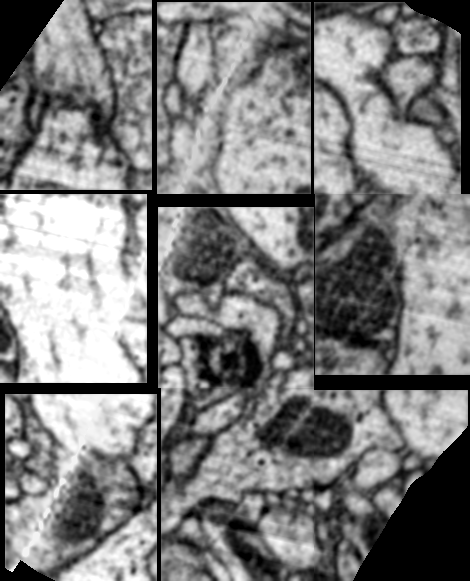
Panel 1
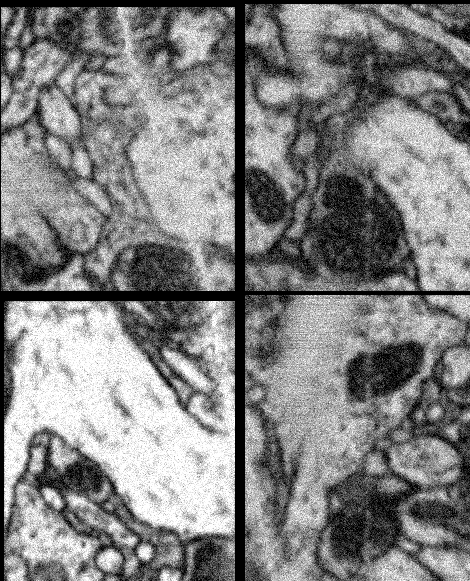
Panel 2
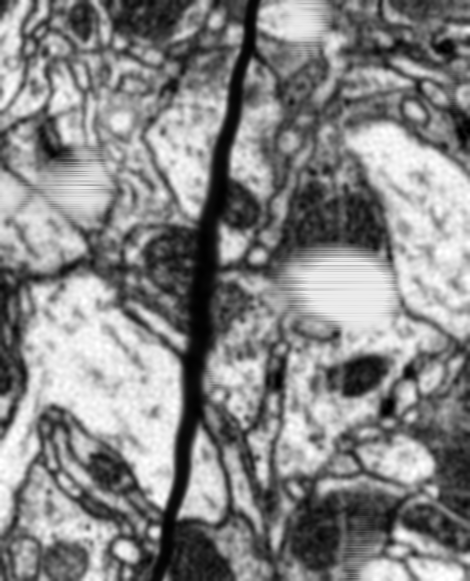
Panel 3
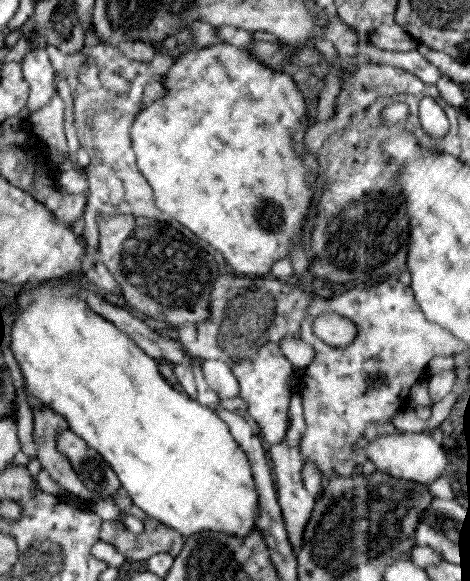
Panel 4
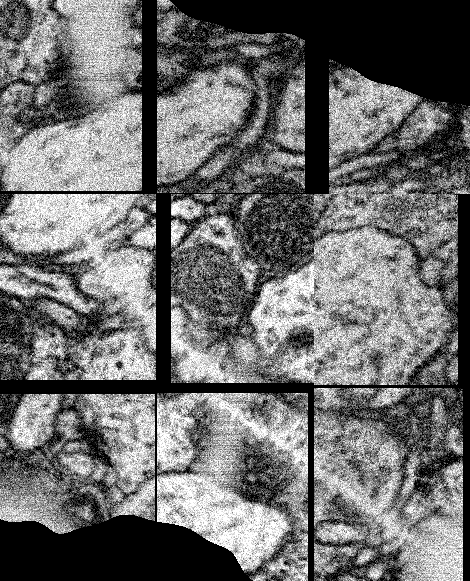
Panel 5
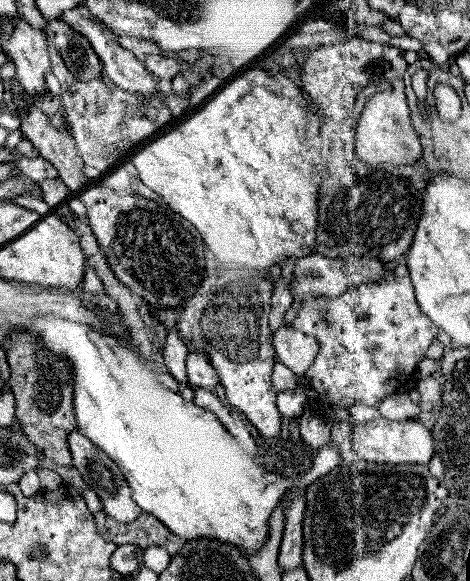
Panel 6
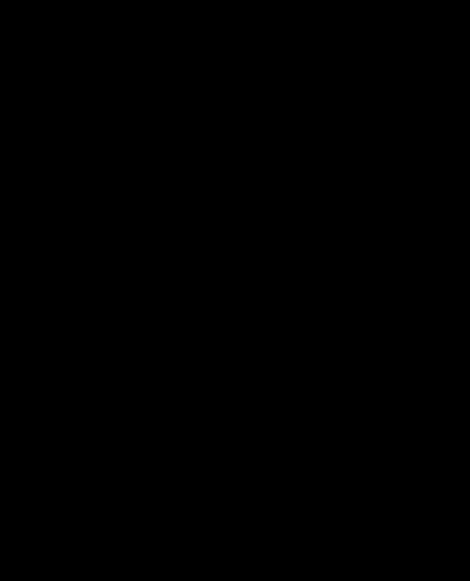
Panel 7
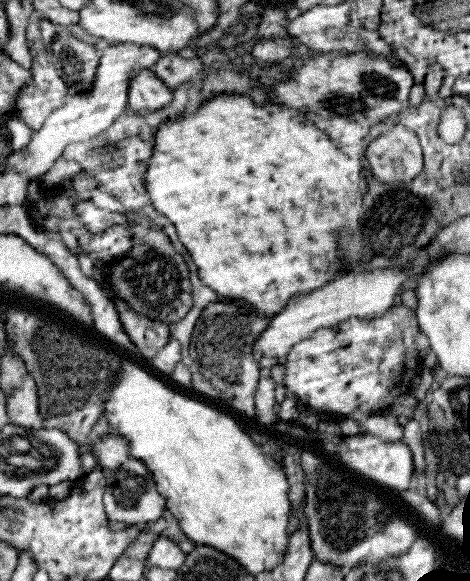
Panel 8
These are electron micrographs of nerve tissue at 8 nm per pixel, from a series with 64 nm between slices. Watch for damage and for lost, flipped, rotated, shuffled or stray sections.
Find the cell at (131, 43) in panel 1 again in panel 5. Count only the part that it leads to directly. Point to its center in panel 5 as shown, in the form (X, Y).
(427, 120)

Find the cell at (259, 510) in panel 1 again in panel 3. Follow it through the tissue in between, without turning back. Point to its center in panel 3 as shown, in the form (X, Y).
(346, 465)

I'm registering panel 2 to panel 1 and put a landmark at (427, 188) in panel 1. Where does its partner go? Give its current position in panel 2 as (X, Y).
(349, 94)

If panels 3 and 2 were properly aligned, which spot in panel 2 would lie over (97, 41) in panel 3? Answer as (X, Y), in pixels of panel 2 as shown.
(80, 53)

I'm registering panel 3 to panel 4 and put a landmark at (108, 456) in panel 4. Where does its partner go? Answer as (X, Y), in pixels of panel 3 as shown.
(128, 460)

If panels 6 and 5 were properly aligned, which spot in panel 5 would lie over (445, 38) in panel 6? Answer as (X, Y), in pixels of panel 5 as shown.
(392, 574)

